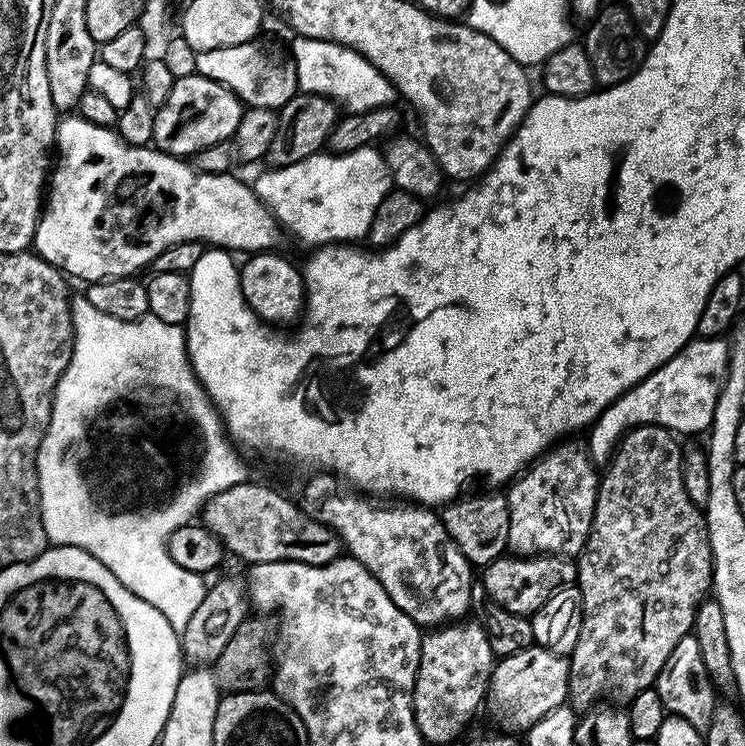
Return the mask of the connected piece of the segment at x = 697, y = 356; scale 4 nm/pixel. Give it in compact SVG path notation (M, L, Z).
M718 336L693 338L678 355L654 369L645 380L637 380L634 387L626 390L613 404L608 404L586 432L586 447L592 463L607 465L621 436L640 424L656 424L673 434L707 433L712 426L714 408L718 406L718 394L728 376L729 347L729 341Z

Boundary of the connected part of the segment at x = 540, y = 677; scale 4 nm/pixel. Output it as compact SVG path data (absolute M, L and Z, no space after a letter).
M535 646L518 650L518 654L501 656L495 661L490 685L490 704L492 712L505 724L505 729L521 728L527 730L538 718L550 714L568 698L569 657L559 656L545 648Z

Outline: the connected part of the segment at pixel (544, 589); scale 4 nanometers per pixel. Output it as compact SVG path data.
M505 554L494 562L483 565L484 592L491 603L519 616L531 617L533 612L550 602L557 590L577 583L577 567L577 561L567 556Z

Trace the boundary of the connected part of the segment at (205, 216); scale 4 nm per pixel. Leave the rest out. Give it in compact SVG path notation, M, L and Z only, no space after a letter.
M68 114L59 121L56 126L55 151L60 152L60 161L55 161L50 172L50 183L46 188L46 199L42 204L40 221L36 226L36 239L34 241L34 251L37 256L41 256L46 262L50 262L61 272L69 277L77 276L83 282L93 280L109 280L111 276L136 276L139 268L147 269L162 250L166 250L175 244L181 244L187 240L199 240L208 246L219 246L225 250L237 250L241 248L244 254L262 252L273 247L276 238L282 234L280 226L276 222L276 216L260 200L255 187L251 183L243 184L236 177L236 174L223 172L222 174L202 174L192 167L187 159L171 156L169 152L162 152L155 146L140 147L138 145L127 144L126 141L112 126L100 126L90 122L79 114Z

